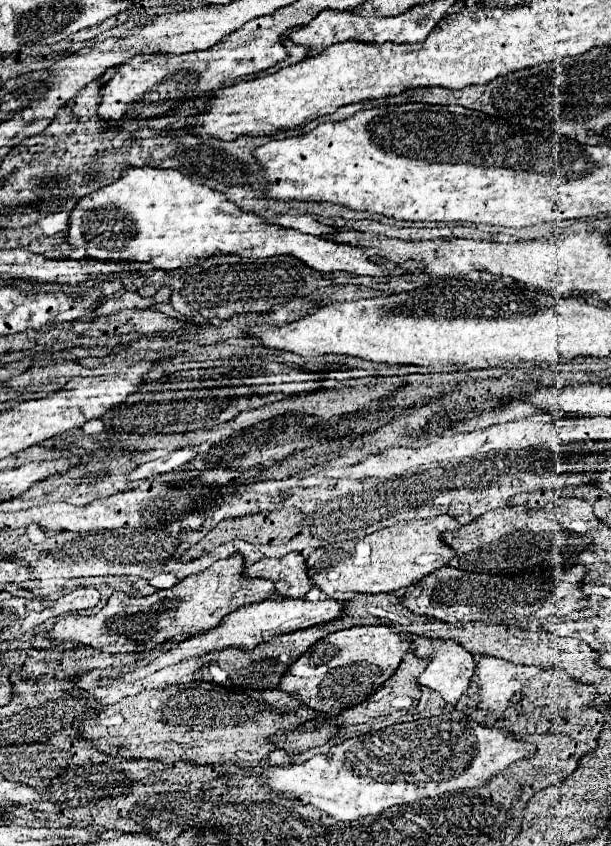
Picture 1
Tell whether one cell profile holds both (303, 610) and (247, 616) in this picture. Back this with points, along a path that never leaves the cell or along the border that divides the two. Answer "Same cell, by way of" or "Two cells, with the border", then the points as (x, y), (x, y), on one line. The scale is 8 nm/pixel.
Same cell, by way of (275, 611)

